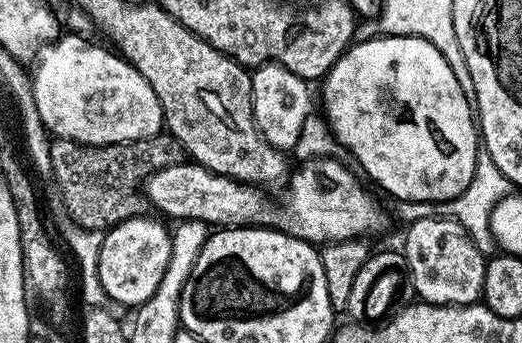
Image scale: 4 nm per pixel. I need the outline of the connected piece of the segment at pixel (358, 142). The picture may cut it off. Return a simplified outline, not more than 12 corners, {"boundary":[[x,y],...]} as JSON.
{"boundary":[[419,37],[351,44],[335,139],[398,201],[472,183],[480,130]]}

